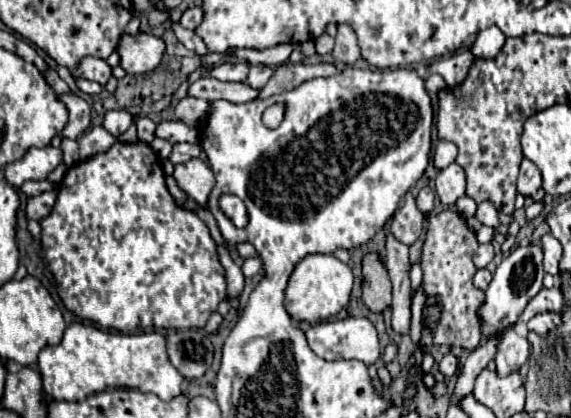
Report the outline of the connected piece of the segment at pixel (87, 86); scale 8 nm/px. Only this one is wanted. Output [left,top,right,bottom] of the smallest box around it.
[77,78,103,96]

